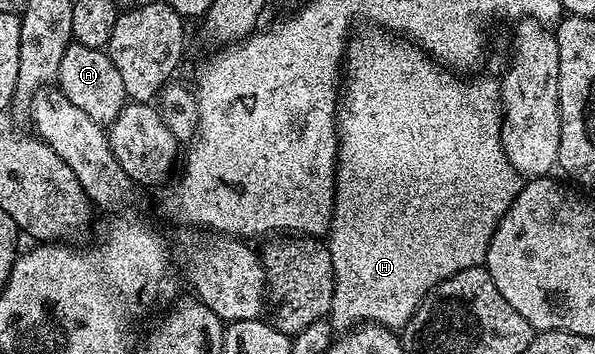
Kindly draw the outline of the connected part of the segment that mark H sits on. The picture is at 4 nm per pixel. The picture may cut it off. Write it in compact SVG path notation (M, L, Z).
M379 28L364 30L367 30L364 34L359 34L356 38L354 35L348 41L345 51L342 102L337 114L339 157L335 167L335 210L331 213L331 228L325 238L333 260L335 277L329 321L332 329L337 332L345 332L365 322L375 322L388 328L402 328L417 313L421 303L438 282L443 282L470 266L484 265L493 232L524 184L524 179L509 164L503 151L503 112L499 100L500 83L496 79L495 82L491 78L462 82L458 73L440 66L418 46Z

